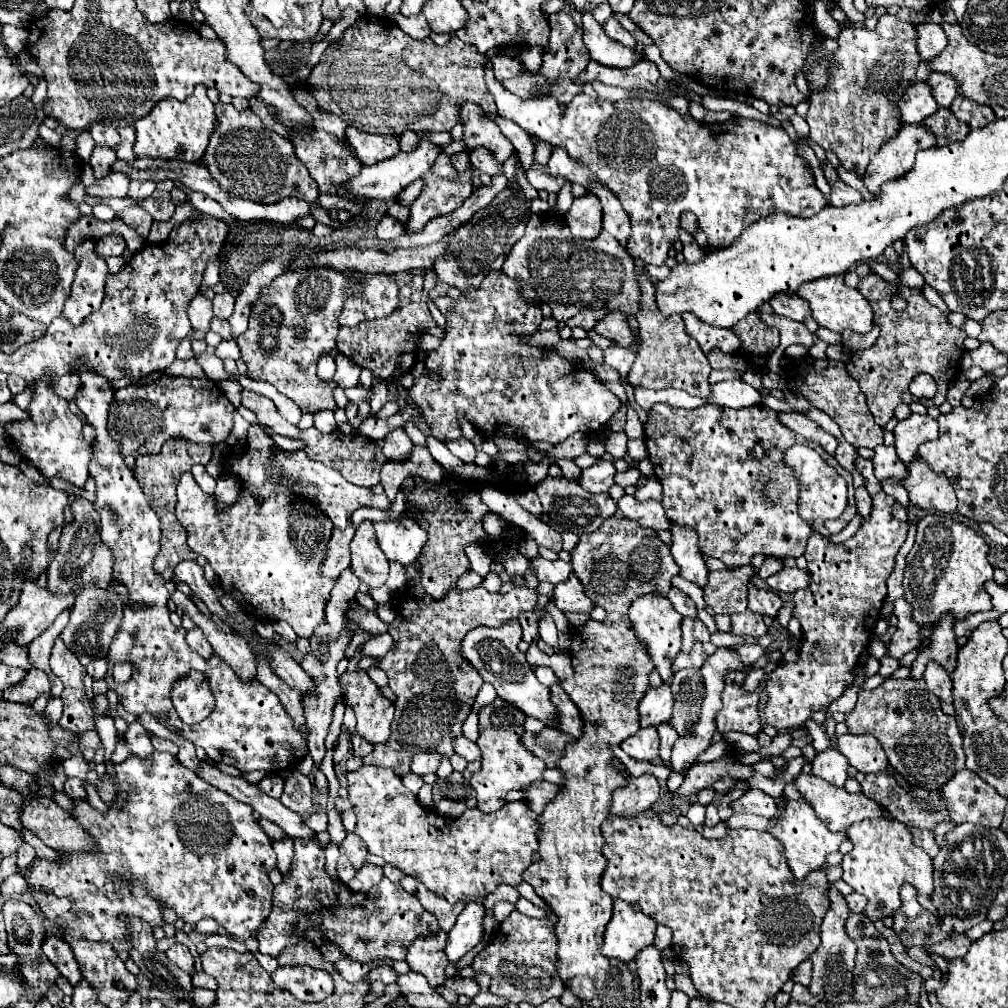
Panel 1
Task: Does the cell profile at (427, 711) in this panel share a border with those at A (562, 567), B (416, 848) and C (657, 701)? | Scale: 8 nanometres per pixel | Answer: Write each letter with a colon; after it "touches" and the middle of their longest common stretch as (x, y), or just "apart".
A: touches (534, 571)
B: touches (383, 767)
C: apart

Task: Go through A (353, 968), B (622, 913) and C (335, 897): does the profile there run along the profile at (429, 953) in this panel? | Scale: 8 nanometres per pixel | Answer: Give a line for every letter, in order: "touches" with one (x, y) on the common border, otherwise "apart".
A: apart
B: apart
C: touches (417, 938)

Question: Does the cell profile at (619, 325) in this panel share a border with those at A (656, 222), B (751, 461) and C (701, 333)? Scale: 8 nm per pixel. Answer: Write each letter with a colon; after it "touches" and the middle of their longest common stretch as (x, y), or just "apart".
A: apart
B: apart
C: apart

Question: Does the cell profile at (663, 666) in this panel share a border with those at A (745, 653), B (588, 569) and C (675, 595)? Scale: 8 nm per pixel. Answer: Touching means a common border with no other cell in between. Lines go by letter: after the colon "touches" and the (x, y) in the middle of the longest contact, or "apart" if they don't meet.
A: apart
B: touches (644, 595)
C: touches (673, 607)

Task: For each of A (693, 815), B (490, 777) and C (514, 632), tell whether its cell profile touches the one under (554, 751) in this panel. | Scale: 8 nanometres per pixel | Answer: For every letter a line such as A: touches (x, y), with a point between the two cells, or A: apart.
A: apart
B: touches (531, 751)
C: touches (553, 728)

